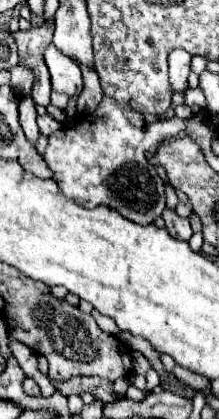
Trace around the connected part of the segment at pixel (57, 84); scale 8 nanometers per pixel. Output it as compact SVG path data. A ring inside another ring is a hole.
M50 44L44 52L44 60L52 76L52 90L68 96L78 96L82 92L82 72L72 58L64 56Z

